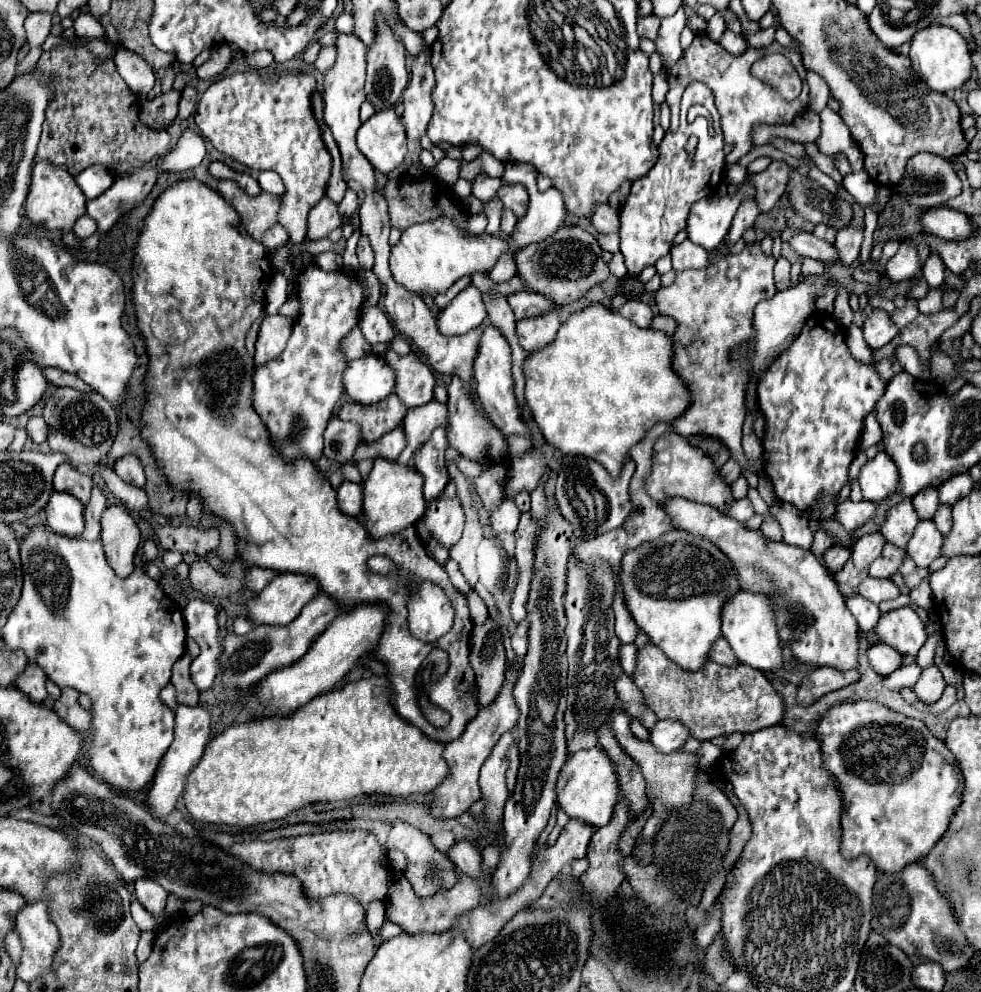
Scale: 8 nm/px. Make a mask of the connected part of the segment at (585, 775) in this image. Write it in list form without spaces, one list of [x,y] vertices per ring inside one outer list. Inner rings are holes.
[[[594,746],[590,750],[574,752],[568,756],[558,774],[556,802],[570,818],[578,818],[590,826],[600,828],[610,822],[614,804],[618,802],[618,778],[614,766],[610,764],[610,758],[602,752],[602,748]]]

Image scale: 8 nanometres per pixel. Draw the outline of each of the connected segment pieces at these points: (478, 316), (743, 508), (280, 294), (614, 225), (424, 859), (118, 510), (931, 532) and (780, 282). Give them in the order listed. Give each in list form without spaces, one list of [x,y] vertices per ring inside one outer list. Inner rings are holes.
[[[476,286],[464,288],[456,294],[446,308],[436,316],[436,326],[442,334],[466,334],[472,328],[478,328],[486,320],[486,306],[482,302],[480,290]]]
[[[740,498],[740,500],[734,500],[726,512],[728,516],[732,516],[734,520],[748,520],[754,516],[754,508],[750,504],[748,498]]]
[[[276,272],[272,276],[272,282],[266,288],[266,314],[276,314],[278,308],[286,302],[288,292],[286,292],[288,280],[282,276],[282,272]]]
[[[596,204],[594,212],[590,216],[590,222],[594,224],[594,228],[602,234],[608,232],[618,232],[620,228],[620,218],[618,218],[618,210],[614,210],[610,204]]]
[[[394,822],[392,824],[392,830],[388,834],[388,842],[390,846],[398,848],[402,854],[406,854],[408,858],[408,868],[404,872],[404,876],[410,880],[414,892],[420,896],[420,898],[430,898],[434,896],[438,890],[446,890],[446,888],[452,888],[454,886],[454,880],[458,880],[458,874],[456,874],[456,868],[454,864],[450,862],[450,858],[446,858],[444,852],[440,852],[426,834],[422,834],[418,828],[406,824],[406,822]]]
[[[110,506],[102,514],[102,544],[108,564],[120,578],[134,572],[134,554],[140,546],[140,528],[124,506]]]
[[[922,520],[914,530],[914,534],[906,546],[906,552],[916,562],[916,566],[928,568],[930,562],[940,556],[942,540],[944,538],[938,532],[936,524],[932,520]]]
[[[778,258],[774,266],[774,282],[778,290],[790,288],[790,262],[786,258]]]

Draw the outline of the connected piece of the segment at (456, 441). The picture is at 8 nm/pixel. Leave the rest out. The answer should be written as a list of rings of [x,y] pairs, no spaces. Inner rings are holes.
[[[454,376],[450,386],[448,386],[448,428],[446,428],[446,436],[452,448],[456,448],[462,456],[470,458],[470,460],[478,460],[484,454],[490,454],[494,460],[500,458],[508,458],[508,448],[506,448],[506,438],[500,430],[496,430],[492,424],[488,424],[488,420],[482,416],[482,412],[478,410],[478,406],[474,404],[474,400],[462,390],[462,382]]]

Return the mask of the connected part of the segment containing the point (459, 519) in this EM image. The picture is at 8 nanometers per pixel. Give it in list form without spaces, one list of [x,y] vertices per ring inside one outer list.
[[[440,498],[436,502],[436,508],[426,508],[422,524],[444,548],[450,550],[460,540],[464,528],[464,510],[460,506],[460,500]]]

